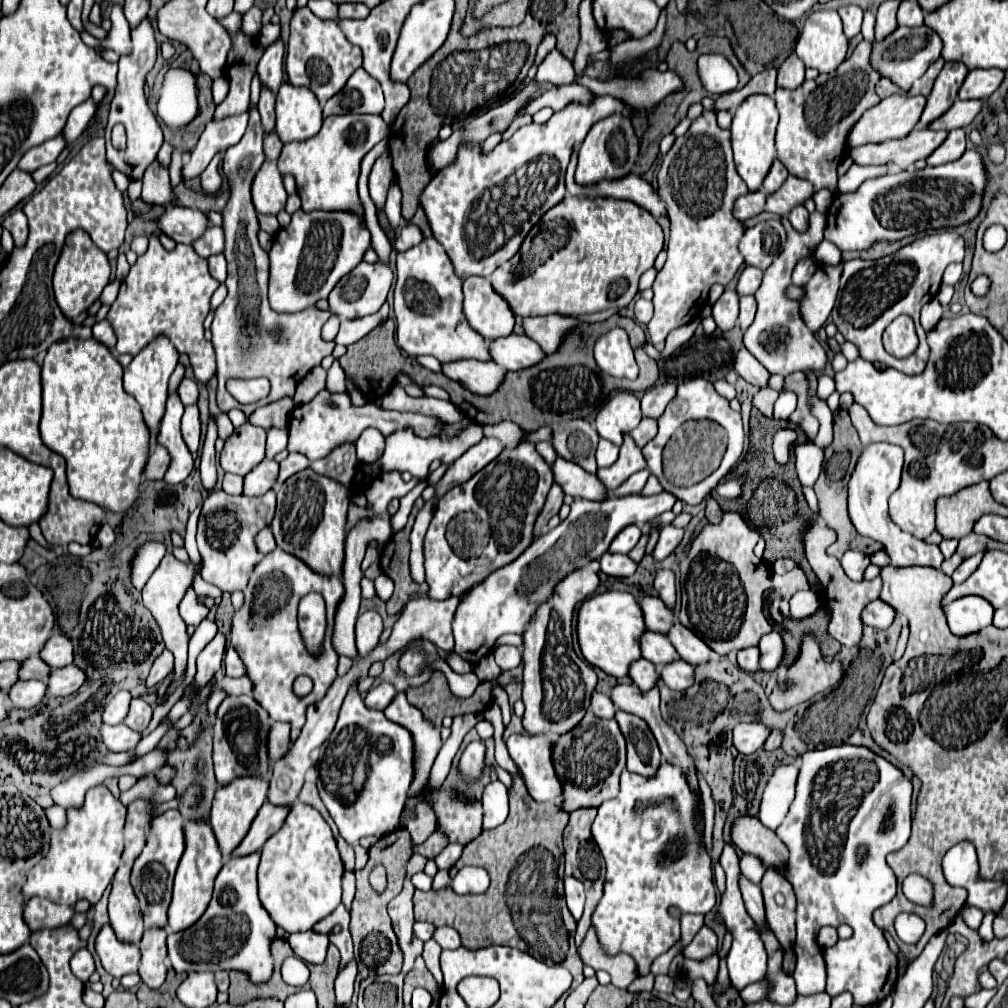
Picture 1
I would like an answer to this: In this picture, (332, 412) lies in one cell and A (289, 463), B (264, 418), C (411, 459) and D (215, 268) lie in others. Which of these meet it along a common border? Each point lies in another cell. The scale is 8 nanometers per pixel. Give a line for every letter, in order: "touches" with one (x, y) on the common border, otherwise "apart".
A: touches (301, 453)
B: touches (289, 417)
C: touches (429, 435)
D: apart

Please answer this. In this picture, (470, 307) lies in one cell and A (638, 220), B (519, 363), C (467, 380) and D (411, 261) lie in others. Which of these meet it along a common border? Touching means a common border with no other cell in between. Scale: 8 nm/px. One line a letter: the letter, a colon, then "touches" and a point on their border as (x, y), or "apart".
A: touches (501, 297)
B: touches (499, 337)
C: apart
D: touches (466, 316)

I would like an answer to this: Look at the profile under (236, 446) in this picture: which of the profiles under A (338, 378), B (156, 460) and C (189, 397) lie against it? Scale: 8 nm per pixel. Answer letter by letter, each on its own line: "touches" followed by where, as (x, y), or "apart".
A: apart
B: apart
C: apart

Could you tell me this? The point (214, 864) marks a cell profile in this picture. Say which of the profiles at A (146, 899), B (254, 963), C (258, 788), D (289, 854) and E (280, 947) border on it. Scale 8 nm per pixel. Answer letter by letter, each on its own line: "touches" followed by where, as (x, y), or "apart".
A: touches (178, 863)
B: touches (208, 902)
C: touches (216, 840)
D: apart
E: apart

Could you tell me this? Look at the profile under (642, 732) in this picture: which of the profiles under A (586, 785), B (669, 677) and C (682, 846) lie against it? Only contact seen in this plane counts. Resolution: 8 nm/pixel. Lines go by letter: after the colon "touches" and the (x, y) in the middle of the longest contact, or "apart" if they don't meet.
A: touches (623, 738)
B: apart
C: touches (645, 774)

